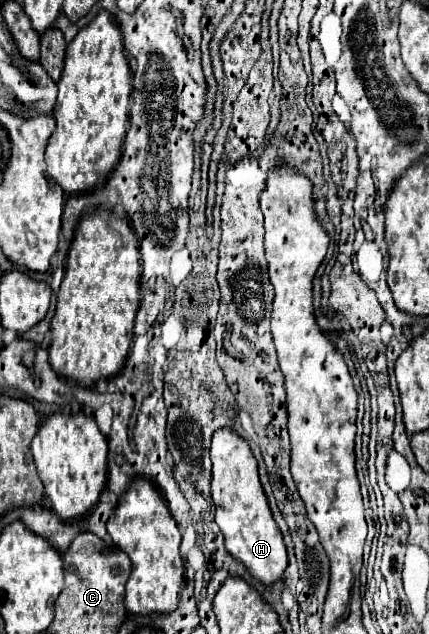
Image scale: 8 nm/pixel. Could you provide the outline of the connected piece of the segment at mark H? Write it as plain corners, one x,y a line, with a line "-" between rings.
222,427
212,435
212,499
216,503
216,523
226,539
226,549
234,559
244,563
248,571
264,585
272,585
282,579
288,557
282,539
282,531
272,517
268,497
264,495
258,479
256,459
248,441
236,431

